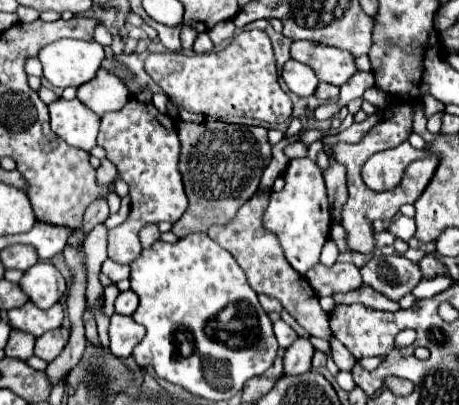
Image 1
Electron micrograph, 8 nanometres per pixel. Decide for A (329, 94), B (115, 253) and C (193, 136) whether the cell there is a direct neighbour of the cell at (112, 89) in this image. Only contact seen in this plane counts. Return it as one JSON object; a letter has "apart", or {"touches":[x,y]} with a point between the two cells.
{"A":"apart","B":{"touches":[119,109]},"C":"apart"}

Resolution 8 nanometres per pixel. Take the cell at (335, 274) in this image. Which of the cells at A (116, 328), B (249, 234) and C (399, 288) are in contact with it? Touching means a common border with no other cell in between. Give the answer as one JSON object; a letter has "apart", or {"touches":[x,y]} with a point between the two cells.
{"A":"apart","B":{"touches":[311,286]},"C":{"touches":[361,275]}}

